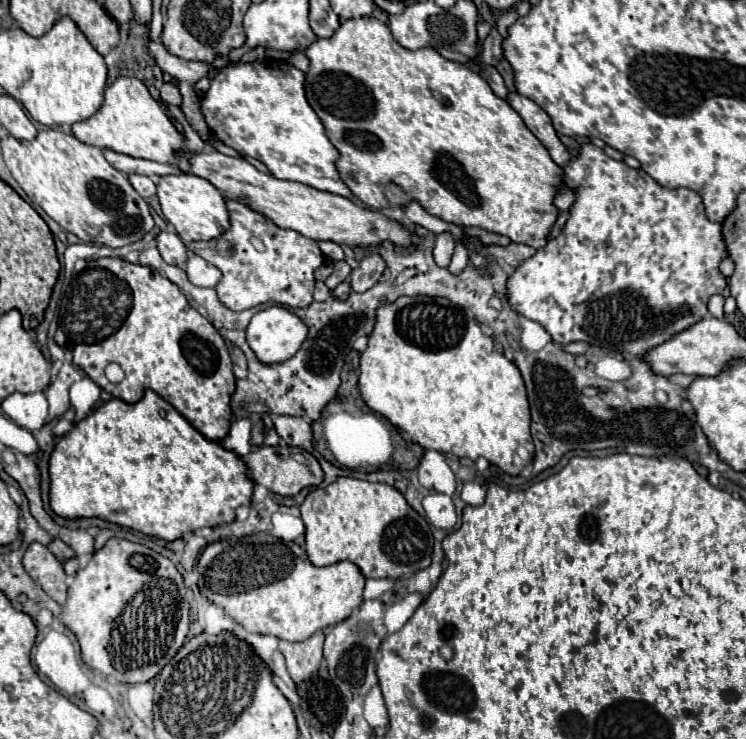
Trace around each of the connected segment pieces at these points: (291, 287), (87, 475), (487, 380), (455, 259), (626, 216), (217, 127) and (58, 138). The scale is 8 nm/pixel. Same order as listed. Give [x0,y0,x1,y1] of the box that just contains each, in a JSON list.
[[186,200,324,310],[48,390,254,540],[358,296,532,476],[448,242,470,274],[506,144,726,356],[200,60,360,202],[2,130,154,248]]

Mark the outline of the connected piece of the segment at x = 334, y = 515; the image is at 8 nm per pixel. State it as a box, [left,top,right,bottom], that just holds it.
[300,478,430,578]

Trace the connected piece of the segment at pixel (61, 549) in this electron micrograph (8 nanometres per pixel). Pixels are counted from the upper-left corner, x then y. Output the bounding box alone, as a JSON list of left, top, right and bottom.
[50,540,74,562]

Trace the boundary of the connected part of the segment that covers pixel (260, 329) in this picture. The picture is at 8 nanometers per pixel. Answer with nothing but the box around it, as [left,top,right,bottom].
[246,306,306,364]

